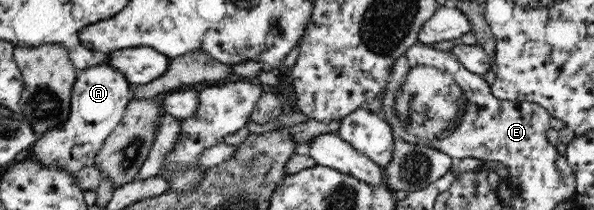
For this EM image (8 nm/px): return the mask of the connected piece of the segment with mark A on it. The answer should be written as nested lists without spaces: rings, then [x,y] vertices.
[[[101,64],[83,72],[79,71],[71,93],[71,109],[68,120],[59,127],[52,127],[38,136],[30,148],[22,154],[34,164],[52,169],[56,167],[72,175],[75,179],[84,167],[92,163],[102,149],[104,140],[124,117],[127,106],[133,98],[133,87],[126,77],[106,64]]]

